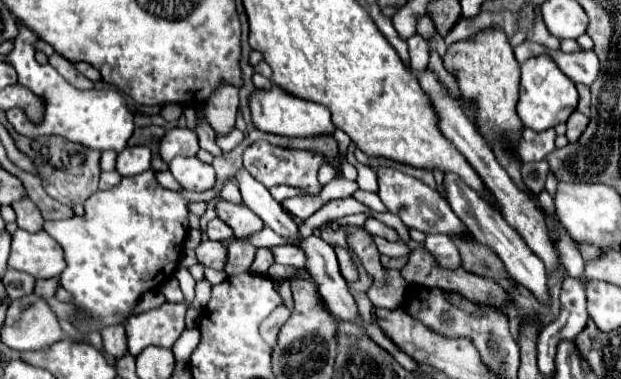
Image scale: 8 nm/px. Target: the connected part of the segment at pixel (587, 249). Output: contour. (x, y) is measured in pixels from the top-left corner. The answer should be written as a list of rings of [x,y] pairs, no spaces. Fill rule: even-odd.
[[[577,244],[577,248],[579,248],[585,262],[587,260],[597,260],[597,258],[601,258],[605,254],[605,248],[597,248],[595,244]]]

